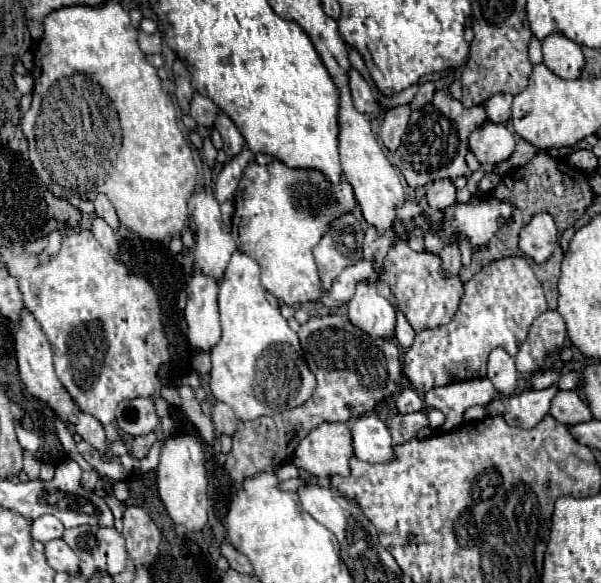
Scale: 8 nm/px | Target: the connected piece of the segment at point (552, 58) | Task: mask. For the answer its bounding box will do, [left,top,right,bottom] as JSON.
[542,33,584,79]

